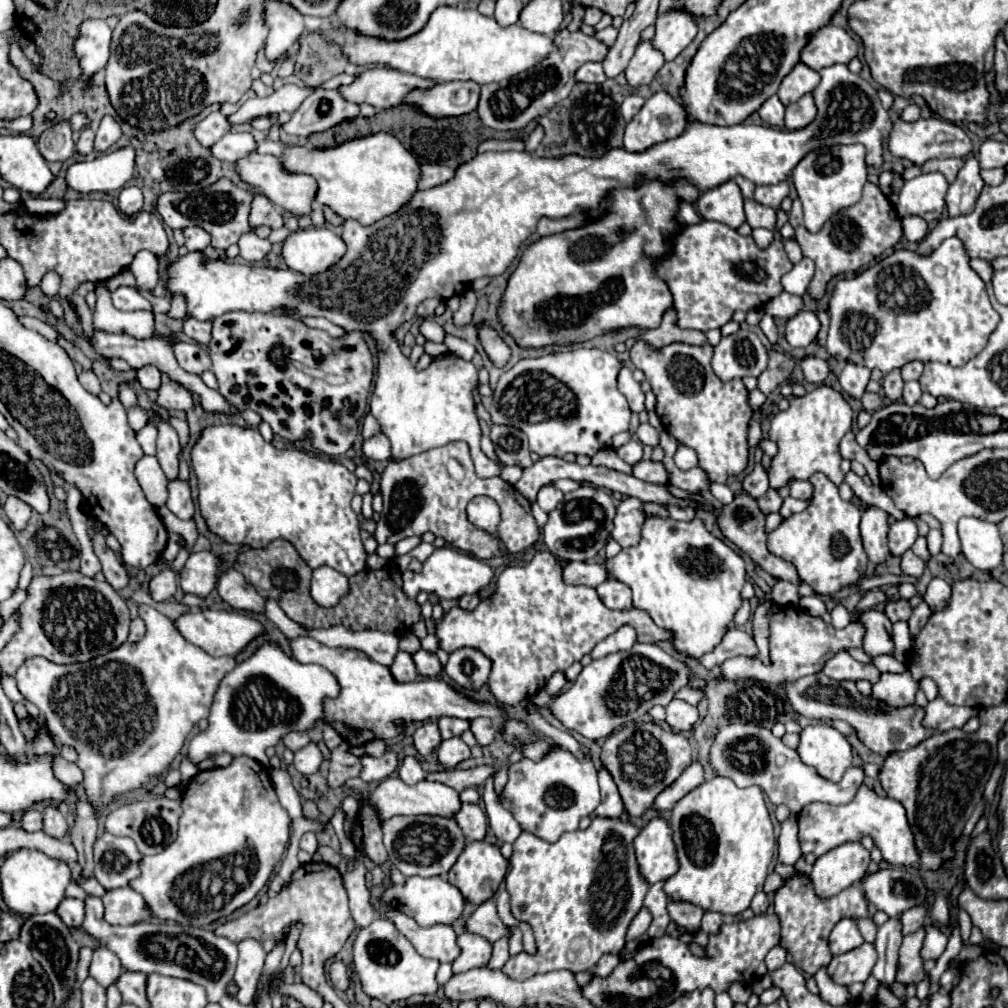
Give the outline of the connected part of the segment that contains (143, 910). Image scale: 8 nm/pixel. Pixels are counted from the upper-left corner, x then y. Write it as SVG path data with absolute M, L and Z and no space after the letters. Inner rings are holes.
M132 888L108 890L106 898L106 922L110 924L136 924L152 918L152 910L144 904L144 898Z

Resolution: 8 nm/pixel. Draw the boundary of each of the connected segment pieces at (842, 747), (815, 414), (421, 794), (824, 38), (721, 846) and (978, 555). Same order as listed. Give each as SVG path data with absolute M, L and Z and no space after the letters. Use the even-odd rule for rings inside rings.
M812 724L800 734L798 754L804 764L814 766L830 782L838 782L852 766L852 746L832 724Z
M822 384L802 398L792 396L790 408L772 416L770 440L778 444L778 454L774 456L768 470L770 486L780 488L788 484L788 480L808 480L814 472L824 472L834 484L840 484L844 480L844 474L840 470L842 456L838 452L838 444L850 430L850 426L852 408L832 386Z
M386 778L380 782L376 792L372 796L362 798L360 802L368 802L382 820L388 820L392 816L408 816L408 814L428 814L428 816L444 816L444 818L454 818L456 812L460 810L460 794L440 782L428 782L422 780L414 786L404 784L400 778Z
M824 26L804 46L800 62L812 70L822 70L832 64L848 64L858 56L858 42L838 26Z
M712 778L688 792L670 812L680 870L664 882L670 902L690 902L704 912L736 916L762 890L774 858L774 828L760 788L738 788L730 778Z
M960 518L958 536L962 554L978 570L992 570L1002 564L1002 540L998 526L978 518Z

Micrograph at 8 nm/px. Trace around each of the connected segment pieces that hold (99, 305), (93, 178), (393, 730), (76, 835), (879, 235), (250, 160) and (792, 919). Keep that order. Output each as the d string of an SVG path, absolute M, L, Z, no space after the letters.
M96 282L96 308L94 308L94 328L112 334L130 334L134 338L152 338L154 334L154 314L136 310L124 312L114 308L110 300L110 290L106 282Z
M120 148L112 154L102 154L94 160L82 160L72 164L66 182L72 190L88 192L108 192L120 190L134 174L134 150Z
M298 636L290 640L290 650L300 664L320 664L340 684L338 698L324 700L324 716L320 722L330 724L350 746L364 746L370 740L388 740L404 732L406 724L410 722L426 722L432 718L442 716L454 716L464 720L474 720L478 716L492 718L500 728L504 730L506 742L514 744L516 748L524 750L526 758L538 760L550 750L550 742L544 740L538 732L532 732L526 722L504 718L502 708L492 704L476 704L470 702L466 696L458 694L454 688L450 688L446 682L438 678L426 678L420 682L408 682L400 684L392 680L390 668L374 662L370 656L366 656L360 650L348 650L348 648L328 648L310 636Z
M76 802L76 824L70 830L70 842L78 852L78 864L82 868L82 878L94 876L94 860L92 846L98 834L98 820L94 808L88 802Z
M870 182L864 186L864 194L858 204L834 214L828 220L828 224L824 224L824 228L816 234L812 234L804 228L802 204L798 198L794 198L794 204L792 204L792 210L788 216L790 216L788 222L796 230L794 240L800 244L802 254L806 258L814 260L814 264L816 264L816 276L808 288L808 294L814 300L820 300L826 294L826 284L832 278L836 278L838 274L844 274L844 272L856 272L858 268L862 268L862 266L870 264L872 260L876 260L878 256L882 256L886 250L894 248L902 238L902 226L900 226L900 216L896 214L896 208L880 192L880 188Z
M258 152L242 158L238 164L238 174L240 178L250 184L250 186L258 186L262 188L262 192L280 208L284 208L286 212L294 214L294 216L304 216L312 212L312 202L316 196L316 180L308 174L296 174L296 172L284 172L284 166L280 164L280 158L276 156L262 156Z
M796 874L788 878L784 886L776 892L774 912L780 918L780 932L782 932L780 946L788 950L792 954L792 962L810 976L814 976L822 966L826 966L832 960L832 954L828 950L828 934L840 918L850 918L850 916L870 918L868 902L856 884L832 898L818 898L814 894L810 878L804 874Z

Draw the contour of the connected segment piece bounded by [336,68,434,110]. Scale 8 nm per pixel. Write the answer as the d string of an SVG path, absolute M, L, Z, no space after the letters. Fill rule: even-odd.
M370 68L356 76L348 86L336 90L344 100L354 104L372 104L378 110L390 110L402 102L402 98L414 88L430 88L434 82L400 72L394 68Z

